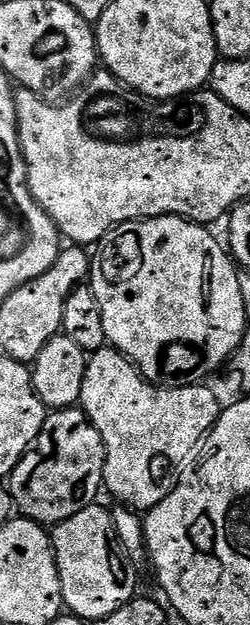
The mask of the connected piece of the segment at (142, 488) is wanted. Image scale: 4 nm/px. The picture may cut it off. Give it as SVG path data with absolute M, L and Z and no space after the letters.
M111 346L99 348L88 356L79 407L87 414L88 421L98 430L104 443L103 487L116 502L133 510L150 510L175 492L182 475L179 468L197 455L204 437L212 431L222 411L219 398L204 387L208 386L157 386L145 380L136 371L135 364Z

